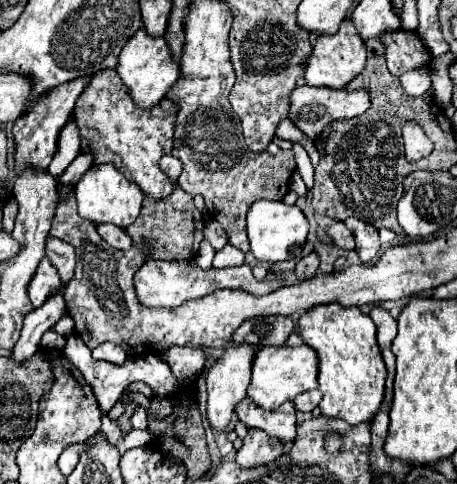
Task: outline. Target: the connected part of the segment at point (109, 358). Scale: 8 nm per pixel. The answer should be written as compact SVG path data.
M104 342L100 346L96 346L92 350L92 356L96 360L106 360L106 362L112 362L112 364L122 364L126 360L126 350L112 344L112 342Z

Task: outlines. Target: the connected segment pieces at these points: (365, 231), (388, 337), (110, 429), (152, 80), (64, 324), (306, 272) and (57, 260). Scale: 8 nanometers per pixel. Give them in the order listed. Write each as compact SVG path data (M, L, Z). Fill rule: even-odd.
M348 218L348 220L344 220L344 224L356 238L356 252L362 258L362 262L370 262L380 250L378 230L372 228L372 224L356 220L356 218Z
M374 306L370 310L370 318L374 320L374 324L378 328L378 344L380 344L384 362L388 366L388 380L392 380L394 378L394 360L396 358L390 350L390 344L392 344L392 338L396 336L396 320L382 306Z
M101 411L101 429L103 433L107 433L107 439L110 444L116 446L118 440L122 437L122 432L116 421L109 420L108 415Z
M140 28L122 48L118 56L116 72L120 74L122 82L128 86L134 102L140 108L150 108L156 102L160 102L166 96L166 92L172 88L172 84L180 78L180 64L172 60L172 52L162 36L152 38L148 36L148 32L144 32L144 28Z
M64 314L60 320L58 320L58 324L54 326L54 330L58 332L58 334L64 334L64 336L70 336L72 332L74 332L74 320L68 316L68 314Z
M310 250L306 256L302 256L298 260L298 264L296 264L296 276L298 278L310 278L310 276L314 276L316 270L318 270L318 264L320 264L320 256L314 250Z
M50 236L46 240L46 256L56 266L62 282L68 284L72 280L72 276L74 276L74 266L76 266L74 248L68 246L64 240L58 240L58 238Z

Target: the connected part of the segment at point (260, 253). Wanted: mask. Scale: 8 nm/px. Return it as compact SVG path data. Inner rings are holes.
M256 200L248 210L248 240L250 240L252 254L260 262L274 264L274 262L284 262L284 260L294 258L294 256L290 256L290 248L294 244L302 246L306 242L306 236L308 236L308 220L298 206L288 206L282 200Z

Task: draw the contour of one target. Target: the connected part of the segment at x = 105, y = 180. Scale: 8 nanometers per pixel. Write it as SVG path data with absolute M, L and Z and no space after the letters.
M100 164L92 166L76 184L76 200L78 200L78 214L84 220L90 220L94 224L110 222L120 228L126 228L138 218L144 194L132 180L124 178L124 174L120 174L114 168L114 164Z

